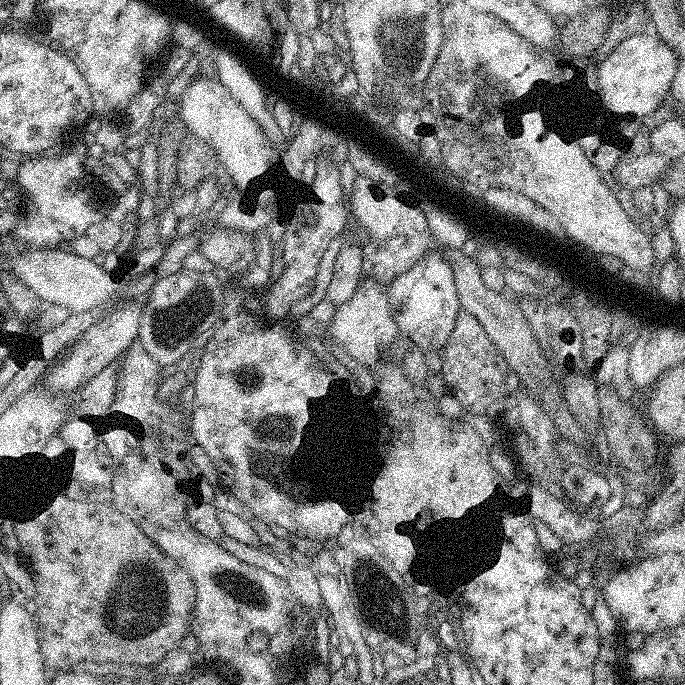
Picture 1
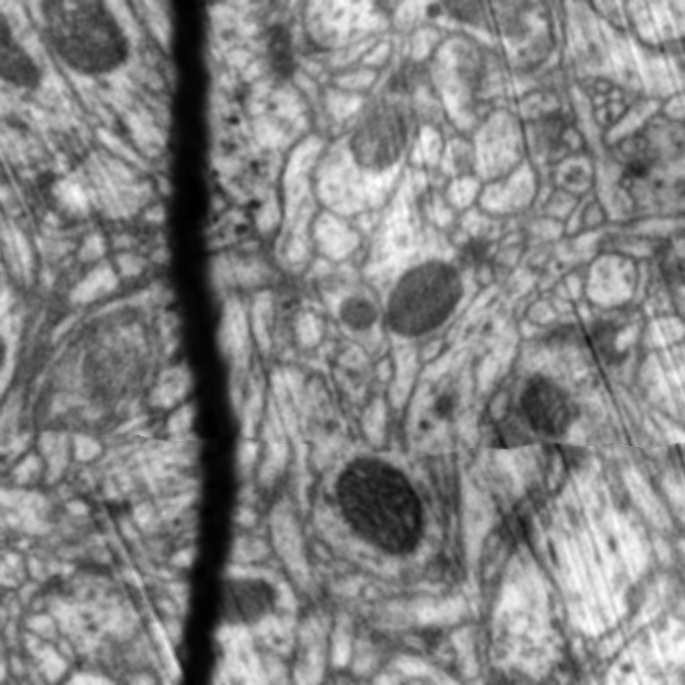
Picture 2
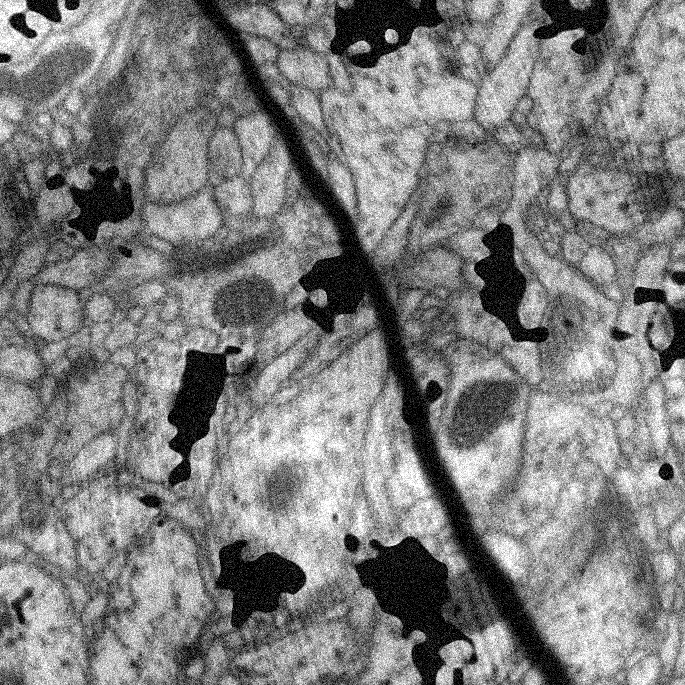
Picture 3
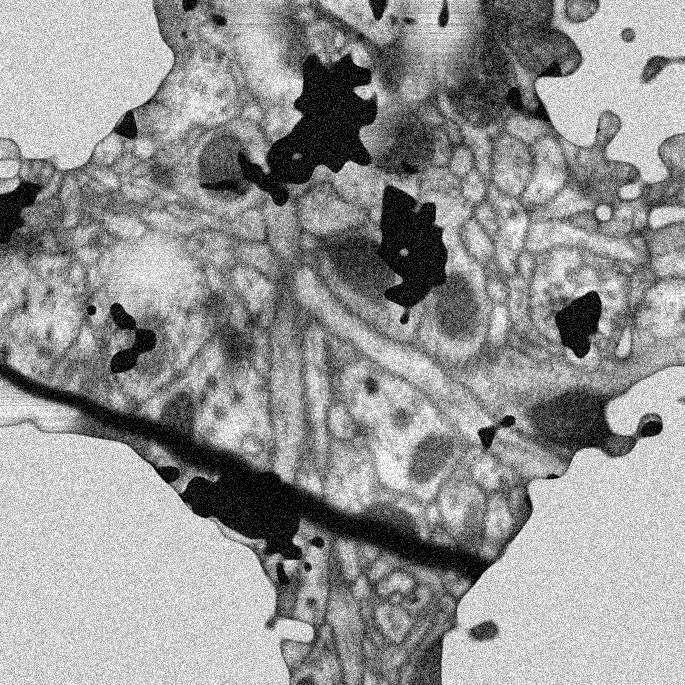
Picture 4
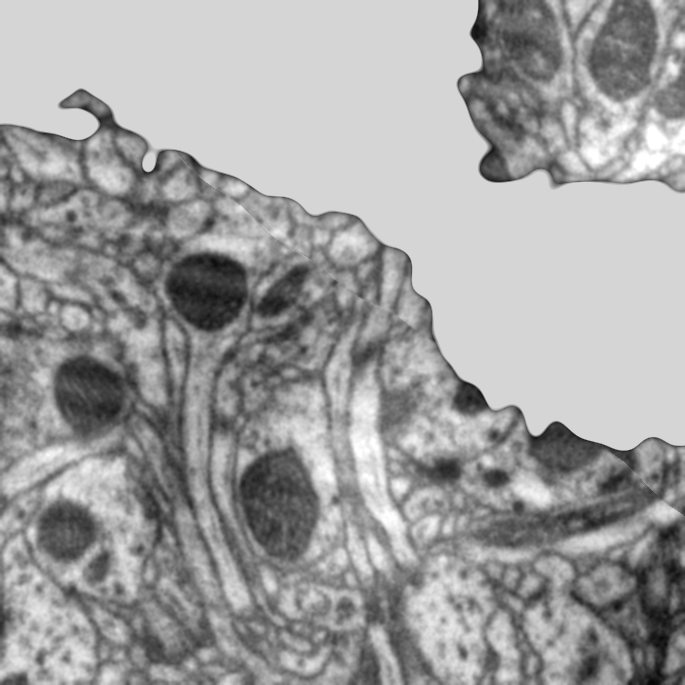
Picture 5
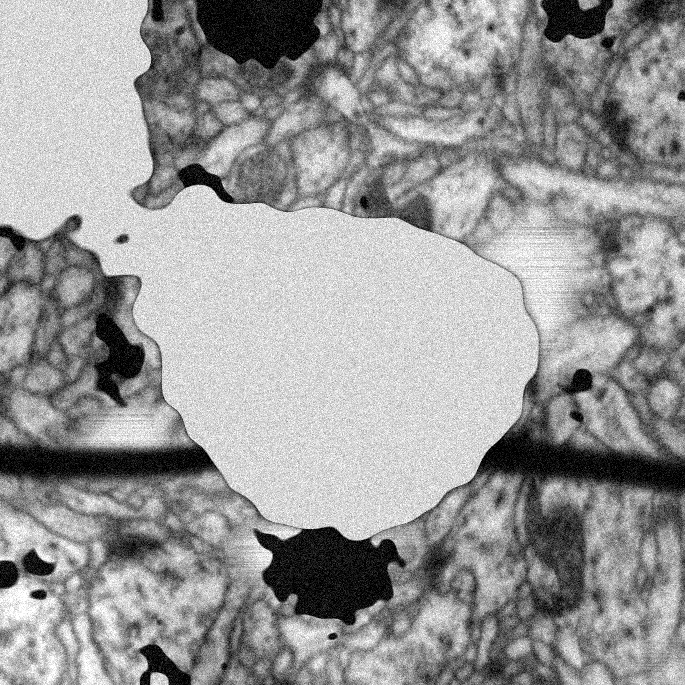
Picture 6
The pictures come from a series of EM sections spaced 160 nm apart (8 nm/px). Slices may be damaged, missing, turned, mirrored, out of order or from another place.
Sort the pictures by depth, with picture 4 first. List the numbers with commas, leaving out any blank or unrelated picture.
4, 5, 2, 3, 1, 6

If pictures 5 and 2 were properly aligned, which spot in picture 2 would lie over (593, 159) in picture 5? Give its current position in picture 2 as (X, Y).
(150, 150)

